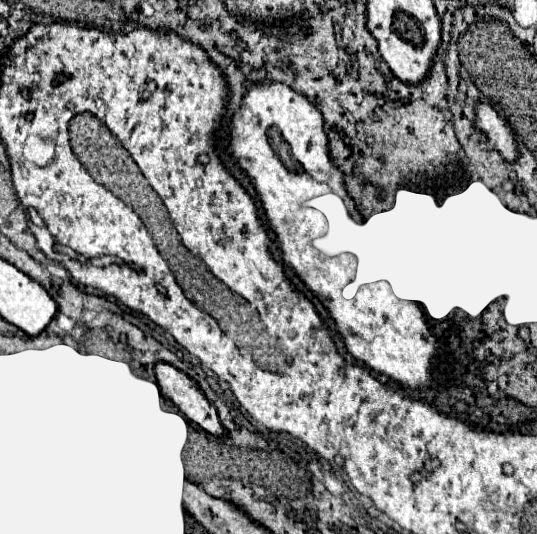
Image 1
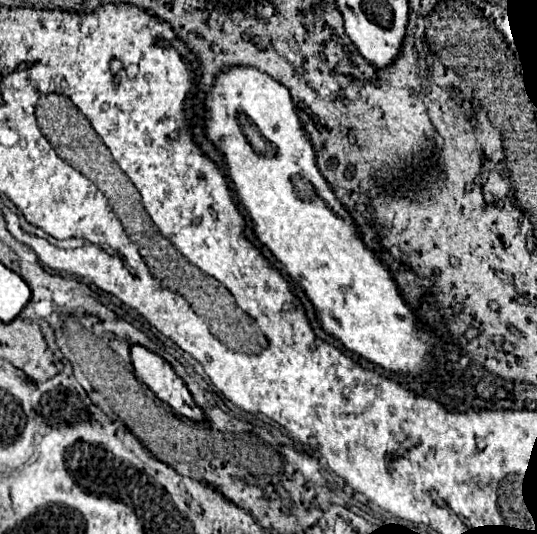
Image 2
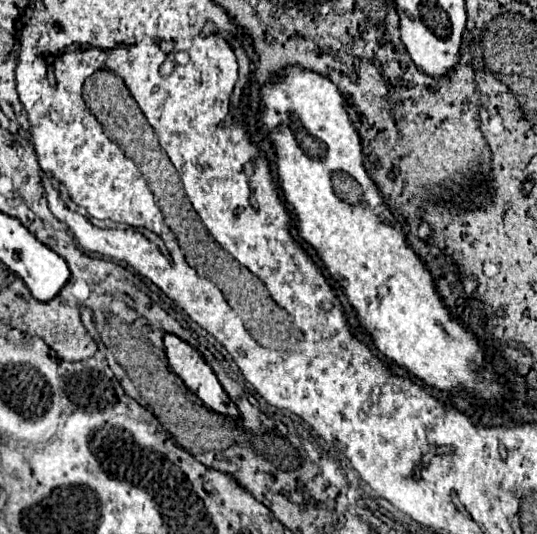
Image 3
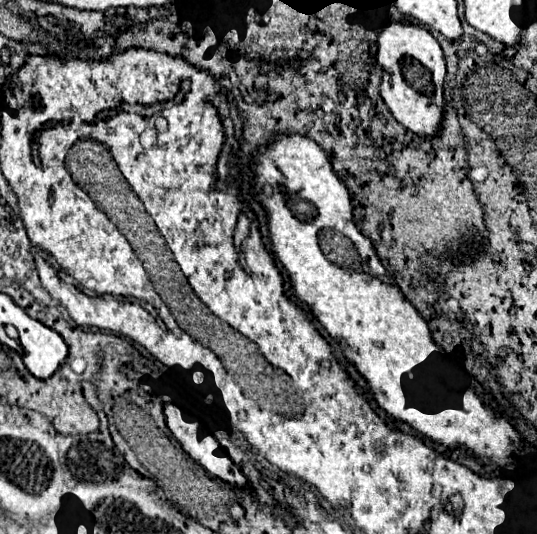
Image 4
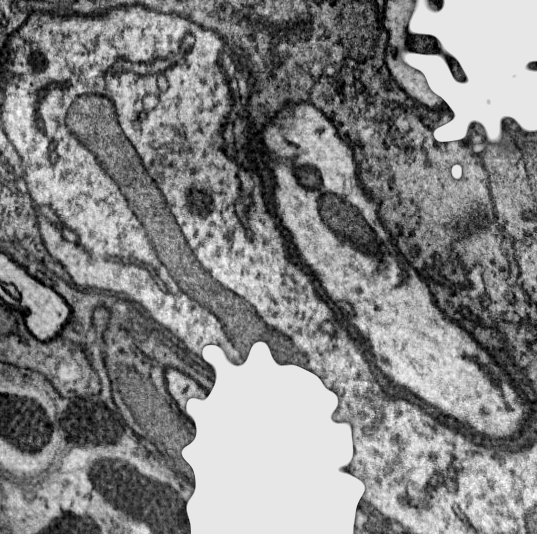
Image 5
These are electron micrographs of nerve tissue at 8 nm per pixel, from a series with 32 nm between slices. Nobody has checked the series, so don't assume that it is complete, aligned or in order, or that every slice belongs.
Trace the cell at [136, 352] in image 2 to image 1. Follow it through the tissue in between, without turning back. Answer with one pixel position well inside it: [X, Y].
[176, 384]

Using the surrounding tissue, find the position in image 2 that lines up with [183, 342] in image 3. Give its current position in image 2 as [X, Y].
[152, 354]

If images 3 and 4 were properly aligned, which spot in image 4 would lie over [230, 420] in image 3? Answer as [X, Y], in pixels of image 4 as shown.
[233, 485]

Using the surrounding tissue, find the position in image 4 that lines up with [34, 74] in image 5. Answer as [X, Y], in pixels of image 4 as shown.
[32, 113]

